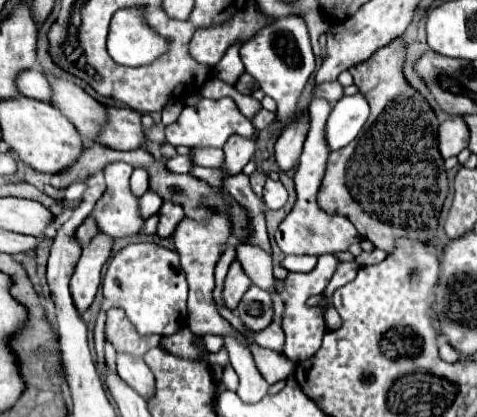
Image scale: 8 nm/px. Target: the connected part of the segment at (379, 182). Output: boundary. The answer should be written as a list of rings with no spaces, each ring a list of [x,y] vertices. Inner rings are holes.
[[[404,38],[392,40],[392,44],[378,48],[364,64],[356,64],[348,70],[354,76],[354,84],[370,104],[370,118],[356,140],[340,148],[340,152],[330,154],[326,176],[318,192],[318,206],[324,212],[348,218],[362,238],[370,240],[386,254],[394,252],[396,238],[420,240],[432,248],[432,240],[438,236],[438,216],[448,196],[448,172],[444,168],[444,158],[440,156],[436,136],[440,122],[422,94],[404,78],[402,68],[406,60],[406,48],[408,44]]]

